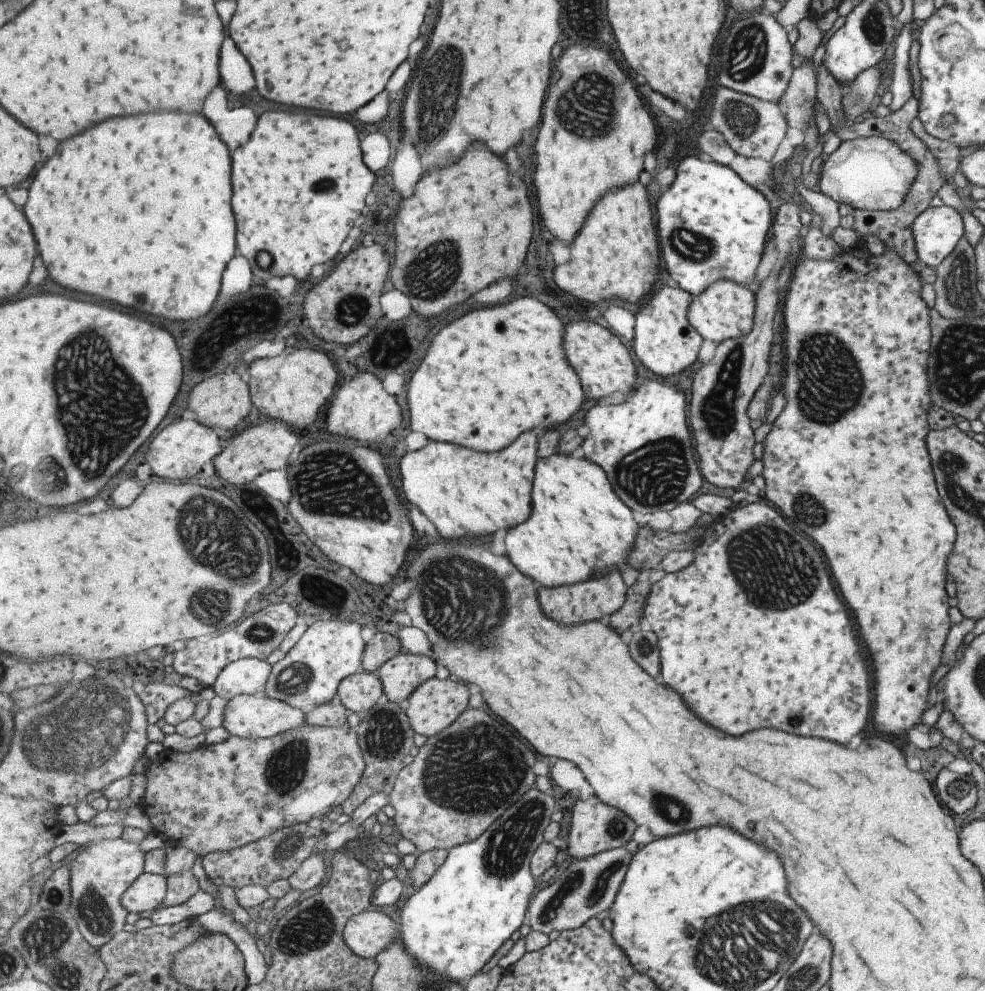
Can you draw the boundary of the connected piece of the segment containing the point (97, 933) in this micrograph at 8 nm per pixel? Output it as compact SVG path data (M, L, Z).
M119 837L117 840L105 839L93 846L85 847L73 860L72 901L69 911L76 920L81 934L91 946L105 946L125 928L129 911L124 907L122 900L131 885L145 872L146 854L141 852L139 844L125 842Z

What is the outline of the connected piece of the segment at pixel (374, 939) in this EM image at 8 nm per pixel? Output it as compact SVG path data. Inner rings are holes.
M369 909L351 917L344 930L347 946L364 959L375 959L400 936L400 927L385 912Z

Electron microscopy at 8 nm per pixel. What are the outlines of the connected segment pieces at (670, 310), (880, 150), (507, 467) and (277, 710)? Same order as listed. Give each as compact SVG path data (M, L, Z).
M665 285L637 311L633 348L641 362L659 376L675 376L696 367L704 338L688 317L693 299L694 296L681 287Z
M881 137L847 139L841 141L825 160L819 176L819 192L837 204L870 211L895 210L904 199L915 178L916 164L908 154L890 140Z
M529 431L528 433L523 433L508 449L502 450L499 453L480 453L473 449L468 449L467 447L460 447L459 445L441 441L432 441L425 448L415 452L407 452L402 457L399 463L400 476L402 478L402 491L411 504L417 506L431 522L435 522L437 530L441 532L441 536L443 536L445 540L457 540L457 538L485 538L485 536L491 536L491 534L495 534L495 532L499 532L499 530L509 530L509 528L513 528L513 526L519 526L521 522L527 522L529 516L533 514L532 492L536 480L536 466L539 461L539 442L539 434L535 431Z
M265 693L257 695L241 695L227 703L222 726L230 736L248 739L260 739L287 733L291 729L299 729L306 722L307 715L289 703L272 699Z

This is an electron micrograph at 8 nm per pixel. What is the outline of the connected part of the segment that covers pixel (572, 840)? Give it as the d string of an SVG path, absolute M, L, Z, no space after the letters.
M592 796L586 802L580 799L576 802L570 826L571 832L568 834L569 842L566 851L574 860L625 847L625 844L633 838L633 832L637 830L637 824L633 822L633 818L605 804L597 796Z

